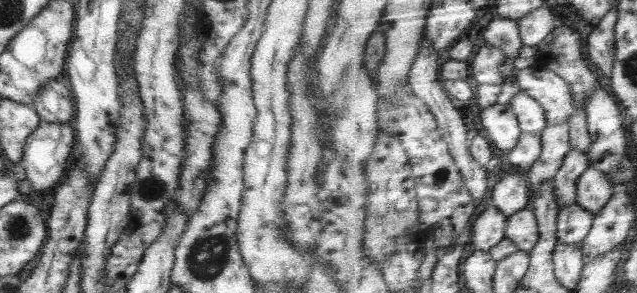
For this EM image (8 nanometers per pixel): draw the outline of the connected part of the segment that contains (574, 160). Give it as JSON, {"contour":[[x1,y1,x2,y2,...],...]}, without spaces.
{"contour":[[572,149,564,166,556,175,556,195,559,196,560,207,574,205,579,199,579,182,584,172,592,166,591,158,582,149]]}

